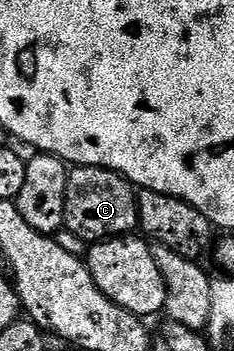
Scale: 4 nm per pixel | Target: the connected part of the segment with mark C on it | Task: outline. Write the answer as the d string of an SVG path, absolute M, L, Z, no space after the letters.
M74 166L69 169L68 190L66 191L66 223L65 231L76 234L84 242L97 242L99 240L108 240L115 236L124 236L133 233L138 228L138 192L135 185L131 184L125 176L118 172L113 172L111 168L97 168L96 166Z

